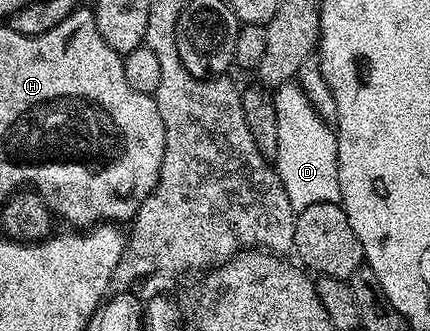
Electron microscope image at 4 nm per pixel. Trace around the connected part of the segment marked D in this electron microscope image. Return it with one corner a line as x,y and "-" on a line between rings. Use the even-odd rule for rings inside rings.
298,82
282,83
274,88
273,102
277,113
277,153
273,166
289,193
289,205
298,213
309,209
309,205
339,203
339,136
328,120
322,119
313,109
309,97
300,89

